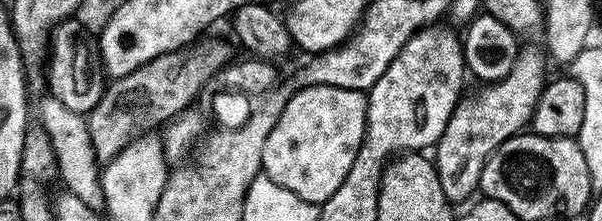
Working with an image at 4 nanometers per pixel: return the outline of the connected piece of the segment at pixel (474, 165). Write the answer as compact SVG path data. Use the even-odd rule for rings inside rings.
M522 47L507 78L497 80L493 84L485 84L477 100L462 99L451 114L447 130L443 130L435 145L439 182L443 182L443 194L447 194L450 202L465 200L473 191L476 193L487 157L503 142L518 135L524 129L521 128L524 124L526 127L532 121L533 111L547 83L547 56L540 47L537 48Z

